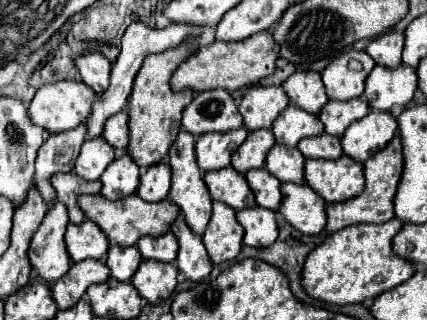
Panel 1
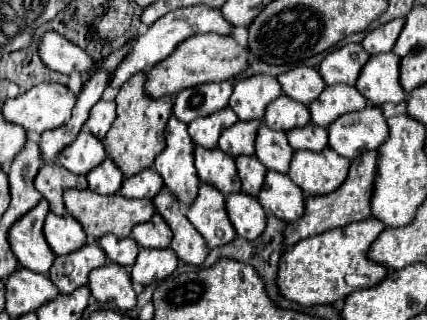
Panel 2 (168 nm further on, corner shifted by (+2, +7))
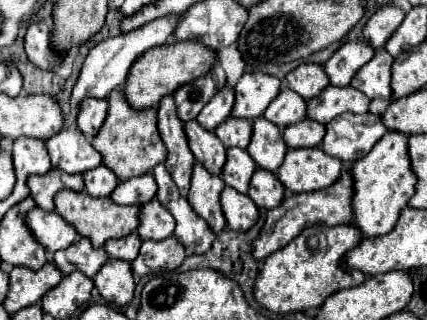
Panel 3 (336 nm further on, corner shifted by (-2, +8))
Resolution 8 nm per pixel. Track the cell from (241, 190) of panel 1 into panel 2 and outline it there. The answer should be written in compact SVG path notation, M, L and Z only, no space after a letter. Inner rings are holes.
M195 145L195 169L203 183L217 187L225 195L241 191L235 159L221 153L221 149L199 149Z

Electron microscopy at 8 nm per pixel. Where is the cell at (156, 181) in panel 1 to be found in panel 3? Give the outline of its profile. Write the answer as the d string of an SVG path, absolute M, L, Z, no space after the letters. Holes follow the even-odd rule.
M143 174L141 178L131 178L125 182L119 182L115 192L111 194L111 200L117 204L145 204L153 200L157 194L157 184L153 174Z

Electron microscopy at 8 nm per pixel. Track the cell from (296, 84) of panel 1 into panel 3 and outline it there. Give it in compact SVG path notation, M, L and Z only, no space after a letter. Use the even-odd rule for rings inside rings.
M301 64L293 72L287 74L287 86L295 90L301 98L311 100L325 86L329 86L329 78L325 76L323 66L319 64Z

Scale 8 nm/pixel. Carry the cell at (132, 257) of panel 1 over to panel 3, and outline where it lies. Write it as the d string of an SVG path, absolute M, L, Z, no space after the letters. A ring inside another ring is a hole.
M137 232L125 236L125 238L111 238L105 242L105 252L111 256L111 258L119 258L119 260L125 260L125 262L133 262L139 254L139 248L141 248L141 238L137 236Z

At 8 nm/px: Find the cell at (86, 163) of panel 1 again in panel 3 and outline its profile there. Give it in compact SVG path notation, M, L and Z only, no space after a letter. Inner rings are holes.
M77 126L63 128L57 136L47 140L51 166L67 174L83 174L101 164L101 154L95 152L93 144L79 132Z

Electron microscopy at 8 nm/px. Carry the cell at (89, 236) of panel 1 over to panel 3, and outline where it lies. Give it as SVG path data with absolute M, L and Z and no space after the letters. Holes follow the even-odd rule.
M33 208L27 214L27 226L33 230L39 244L43 244L43 248L51 254L69 248L79 236L75 226L65 222L57 212L45 212L41 208Z

